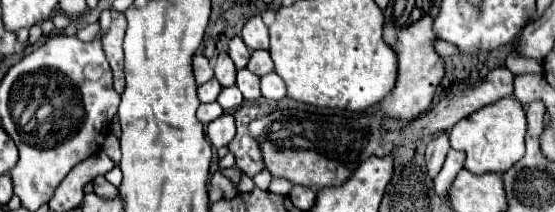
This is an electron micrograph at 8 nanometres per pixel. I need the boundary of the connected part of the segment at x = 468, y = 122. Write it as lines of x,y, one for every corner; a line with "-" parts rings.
502,98
488,104
460,120
450,132
450,146
466,154
464,168
472,174
498,172
504,174
512,164
524,156
524,134
526,134
526,112
516,98

